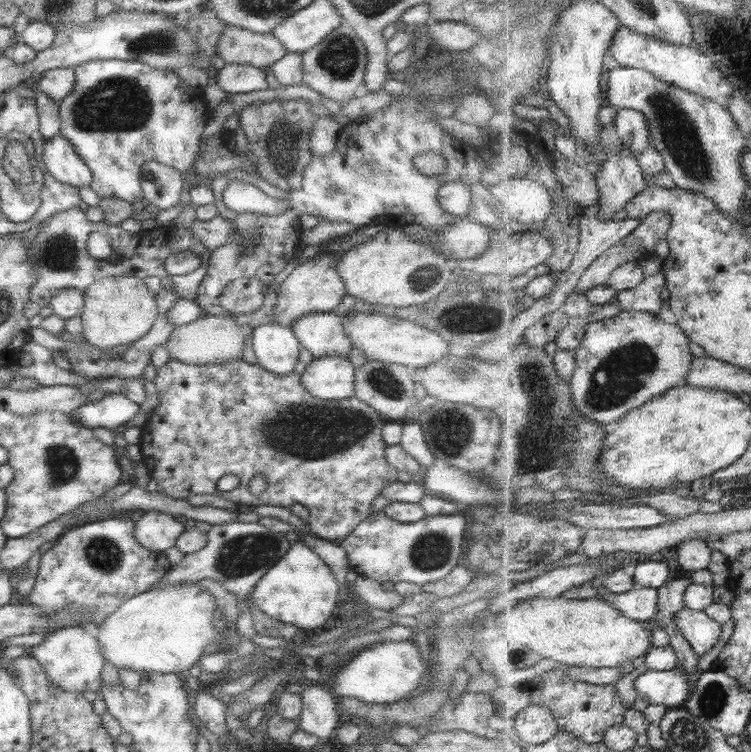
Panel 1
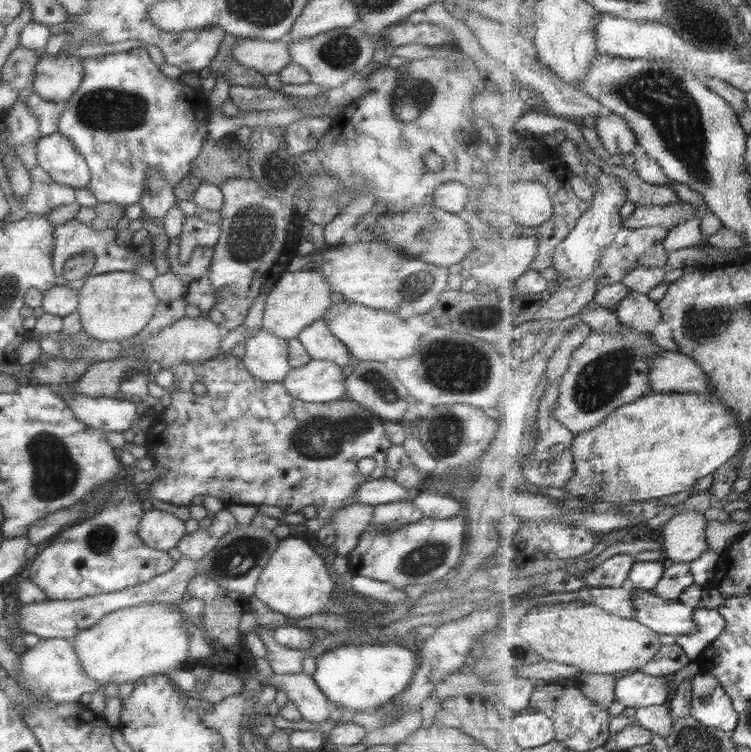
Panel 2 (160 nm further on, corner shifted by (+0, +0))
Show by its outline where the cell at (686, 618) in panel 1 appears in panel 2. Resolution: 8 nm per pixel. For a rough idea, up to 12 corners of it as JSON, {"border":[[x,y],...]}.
{"border":[[637,589],[636,620],[675,638],[696,629],[696,608]]}

